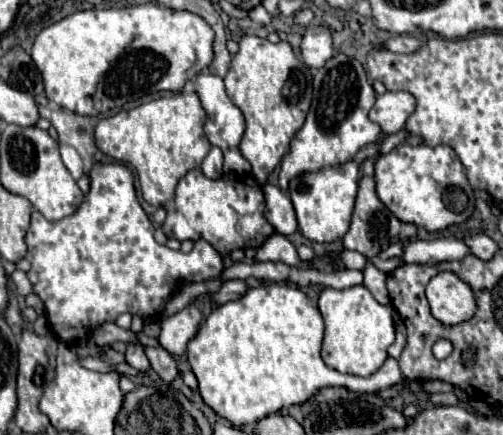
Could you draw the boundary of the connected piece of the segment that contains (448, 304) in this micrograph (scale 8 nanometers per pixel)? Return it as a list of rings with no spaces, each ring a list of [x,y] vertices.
[[[439,272],[430,280],[426,284],[426,298],[432,316],[444,326],[462,324],[476,312],[472,288],[452,272]]]

